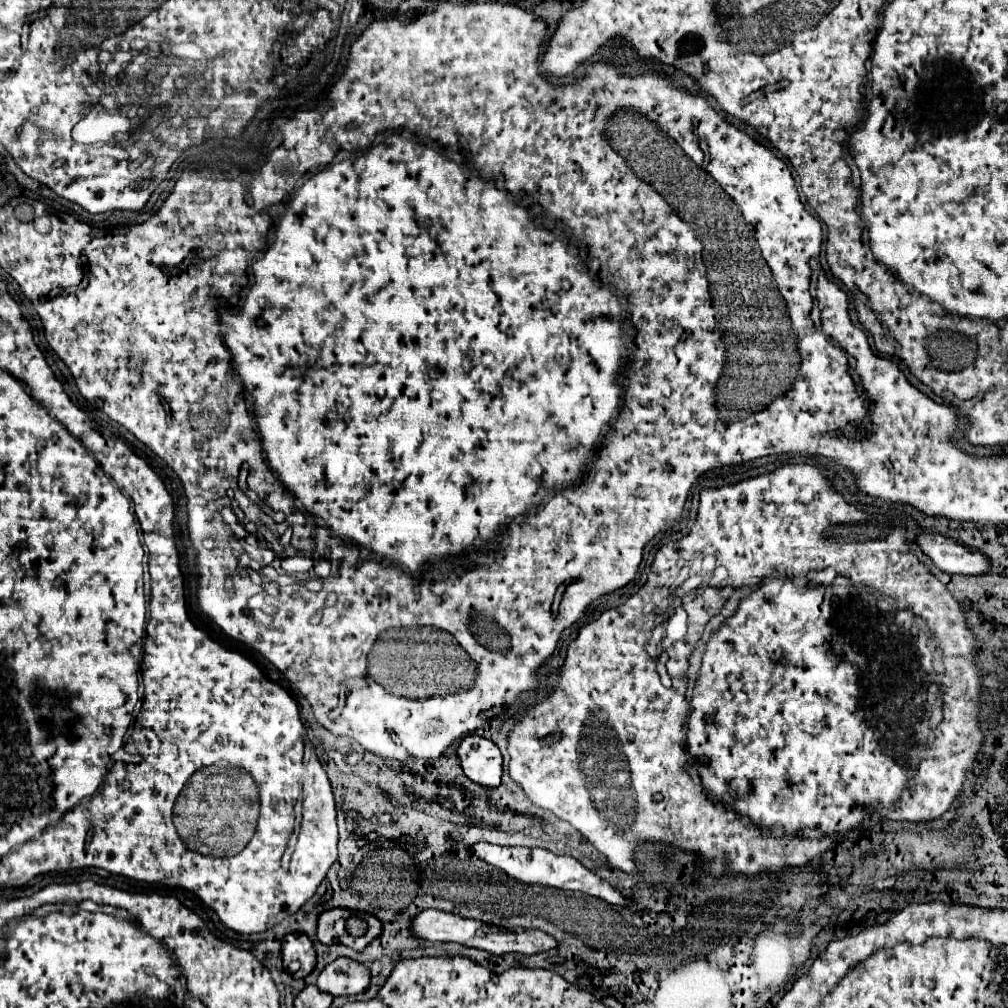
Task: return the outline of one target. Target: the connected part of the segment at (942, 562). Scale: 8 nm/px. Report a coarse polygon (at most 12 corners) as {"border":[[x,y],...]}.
{"border":[[952,537],[916,541],[944,573],[984,575],[984,553]]}

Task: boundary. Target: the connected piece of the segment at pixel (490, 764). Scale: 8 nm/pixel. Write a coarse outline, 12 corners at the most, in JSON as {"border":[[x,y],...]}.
{"border":[[468,735],[458,757],[482,787],[502,781],[502,753],[490,739]]}

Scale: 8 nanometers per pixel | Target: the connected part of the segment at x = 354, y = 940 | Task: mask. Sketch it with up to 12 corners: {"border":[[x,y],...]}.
{"border":[[328,909],[318,917],[318,941],[364,949],[380,933],[374,923],[364,935],[352,937],[344,929],[350,909]]}

